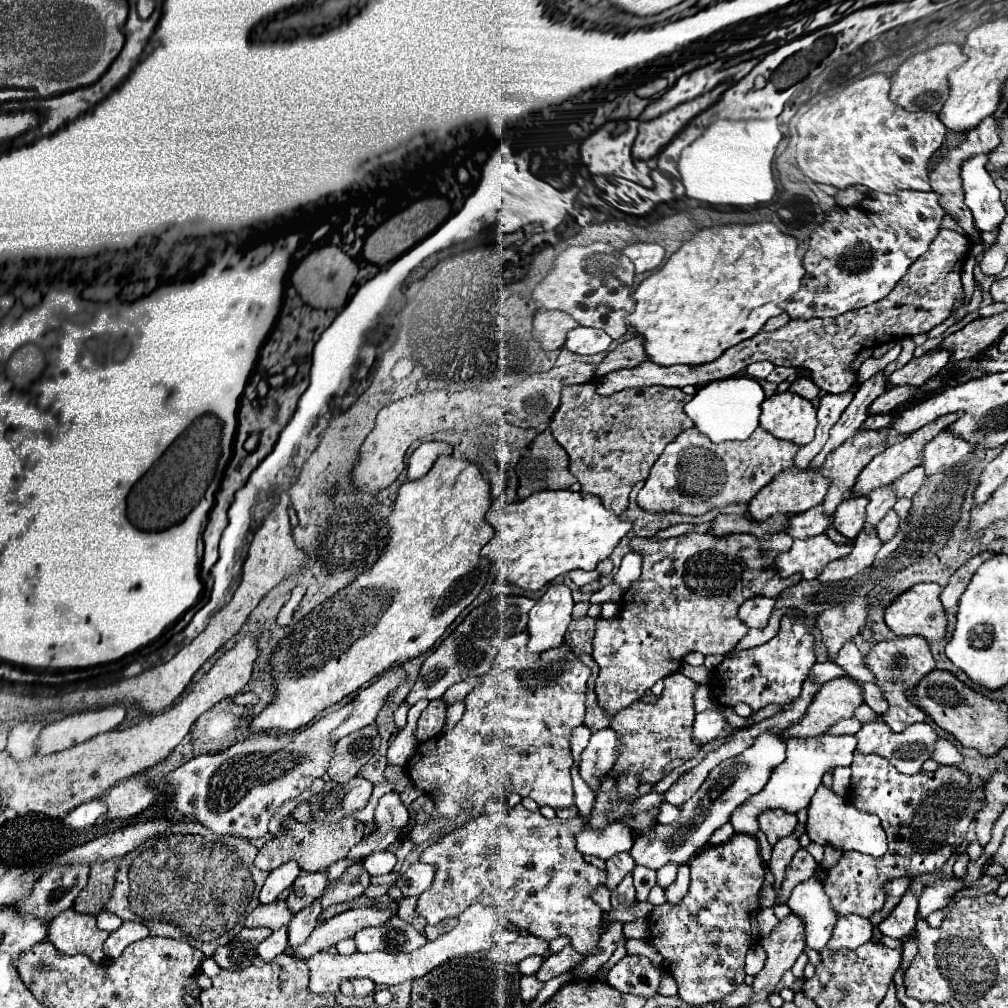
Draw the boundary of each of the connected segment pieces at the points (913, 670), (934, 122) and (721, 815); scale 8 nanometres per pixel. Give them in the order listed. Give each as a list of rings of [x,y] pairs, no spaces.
[[[906,636],[906,638],[888,640],[888,642],[878,642],[878,644],[872,646],[872,650],[866,656],[864,664],[872,670],[872,674],[876,678],[876,684],[880,686],[880,690],[884,694],[884,700],[888,702],[888,710],[884,714],[884,720],[894,732],[902,732],[908,724],[914,724],[914,722],[926,722],[928,716],[924,714],[924,710],[920,710],[912,702],[912,696],[914,696],[914,690],[916,690],[918,682],[930,670],[936,668],[936,662],[932,658],[930,646],[928,646],[928,642],[924,638]]]
[[[870,74],[862,80],[852,82],[838,94],[822,98],[814,104],[798,122],[798,146],[796,162],[806,178],[818,184],[832,184],[840,190],[852,184],[864,184],[878,192],[898,192],[898,190],[930,190],[928,164],[934,152],[942,146],[946,126],[942,126],[938,114],[934,112],[908,112],[896,102],[890,102],[890,76]]]
[[[774,732],[758,734],[758,738],[754,738],[754,744],[746,748],[738,758],[728,758],[726,762],[720,762],[720,766],[716,766],[708,774],[708,778],[704,780],[700,790],[694,794],[694,798],[690,798],[686,804],[680,806],[682,808],[680,820],[668,826],[658,824],[654,836],[640,834],[634,840],[630,854],[636,860],[636,864],[658,870],[668,862],[678,862],[678,864],[690,862],[690,858],[696,854],[696,850],[700,850],[708,842],[714,830],[730,822],[732,812],[766,786],[774,766],[780,766],[784,760],[786,760],[784,738]]]

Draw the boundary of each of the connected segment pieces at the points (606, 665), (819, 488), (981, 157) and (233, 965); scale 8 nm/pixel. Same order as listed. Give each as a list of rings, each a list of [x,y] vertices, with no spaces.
[[[784,532],[774,534],[770,540],[758,540],[750,534],[734,534],[730,538],[716,538],[712,534],[684,534],[660,542],[652,542],[648,538],[630,540],[630,548],[642,554],[642,576],[624,592],[620,618],[612,622],[600,618],[596,626],[592,656],[600,666],[600,674],[596,678],[598,704],[610,716],[614,716],[618,710],[642,698],[658,680],[678,672],[686,654],[700,652],[704,656],[726,656],[748,632],[748,628],[736,616],[740,604],[758,594],[778,598],[782,590],[788,590],[802,580],[800,574],[780,578],[774,568],[776,556],[786,552],[790,546],[792,538]]]
[[[786,470],[782,472],[778,478],[774,478],[774,482],[770,482],[770,486],[764,486],[750,502],[748,502],[748,516],[754,520],[766,520],[774,514],[786,514],[786,516],[794,516],[794,514],[802,514],[810,508],[814,508],[816,504],[822,504],[824,496],[828,492],[828,480],[820,476],[818,470]]]
[[[974,154],[962,162],[962,180],[966,206],[972,210],[974,224],[982,232],[990,232],[1000,226],[1004,218],[1004,204],[1000,200],[1000,190],[986,172],[986,154]]]
[[[244,928],[240,934],[236,934],[228,944],[220,946],[214,952],[214,960],[220,968],[226,970],[242,970],[252,964],[252,960],[258,956],[256,948],[258,944],[272,934],[270,928]]]

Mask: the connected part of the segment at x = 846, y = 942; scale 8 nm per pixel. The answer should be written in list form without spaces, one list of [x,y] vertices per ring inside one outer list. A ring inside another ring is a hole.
[[[844,916],[838,920],[838,926],[834,928],[834,934],[828,942],[830,950],[842,950],[842,948],[858,948],[872,940],[872,924],[868,918],[862,916]]]

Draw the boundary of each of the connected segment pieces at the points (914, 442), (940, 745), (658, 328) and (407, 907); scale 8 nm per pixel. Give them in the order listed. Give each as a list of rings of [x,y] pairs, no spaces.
[[[958,414],[942,416],[942,418],[938,418],[936,422],[922,426],[920,430],[916,430],[914,434],[910,434],[910,438],[902,440],[900,444],[888,446],[884,452],[880,452],[878,456],[874,456],[872,462],[860,472],[860,476],[858,476],[856,484],[854,484],[854,494],[856,494],[856,496],[870,496],[870,490],[876,490],[878,486],[890,486],[890,484],[894,484],[898,478],[902,478],[902,474],[906,474],[906,470],[918,466],[926,442],[930,442],[938,432],[942,432],[942,430],[944,430],[948,424],[952,424],[954,420],[958,420]]]
[[[938,738],[936,746],[934,746],[934,754],[932,754],[932,760],[936,760],[938,764],[954,764],[958,766],[962,762],[962,754],[958,752],[956,746],[952,746],[948,740],[944,738]]]
[[[772,222],[702,228],[692,240],[684,242],[658,272],[642,280],[632,294],[636,308],[628,316],[628,322],[644,336],[646,354],[652,362],[662,366],[706,364],[722,356],[730,346],[752,338],[770,318],[782,314],[780,304],[798,292],[804,274],[798,240],[782,234]]]
[[[406,896],[406,898],[402,898],[402,900],[398,902],[398,916],[400,916],[404,922],[412,924],[416,930],[422,930],[422,932],[424,932],[426,920],[424,920],[424,918],[420,918],[420,916],[414,912],[416,900],[418,900],[416,896]]]

